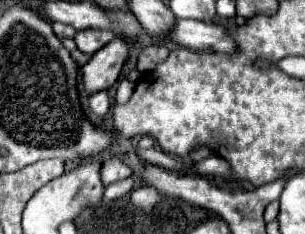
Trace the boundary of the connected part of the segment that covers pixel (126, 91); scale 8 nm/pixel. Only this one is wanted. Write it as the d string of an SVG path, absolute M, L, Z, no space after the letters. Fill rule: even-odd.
M126 79L126 81L122 81L122 83L119 83L115 95L115 101L119 104L126 103L132 96L135 87L136 84L132 83L132 81L128 81L128 79Z

